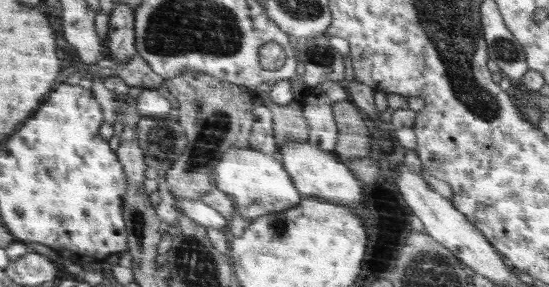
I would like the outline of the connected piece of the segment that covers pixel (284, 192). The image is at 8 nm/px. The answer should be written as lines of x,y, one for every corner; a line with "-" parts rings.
251,147
229,149
213,170
213,175
215,175
216,188
231,197
234,213
240,214
246,220
247,225
256,218
271,213
280,213
302,202
299,190
295,190
293,178
284,169
279,158

